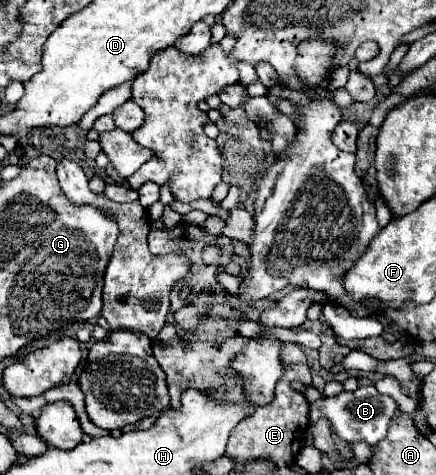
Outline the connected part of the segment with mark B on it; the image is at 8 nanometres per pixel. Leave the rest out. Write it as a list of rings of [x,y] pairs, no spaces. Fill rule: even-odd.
[[[361,386],[355,392],[341,392],[335,398],[321,398],[321,412],[333,424],[337,436],[347,444],[363,440],[373,446],[387,436],[387,426],[395,412],[395,400],[379,394],[375,386]]]

